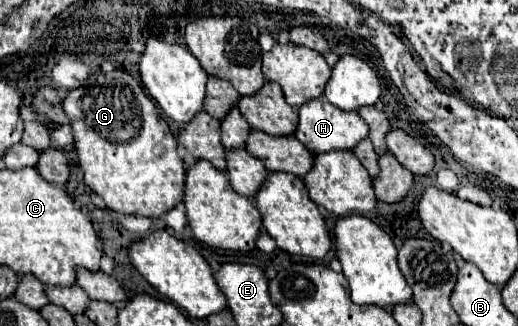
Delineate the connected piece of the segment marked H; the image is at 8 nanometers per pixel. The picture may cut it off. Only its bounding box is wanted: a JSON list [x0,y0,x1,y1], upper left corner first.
[295,98,369,154]

